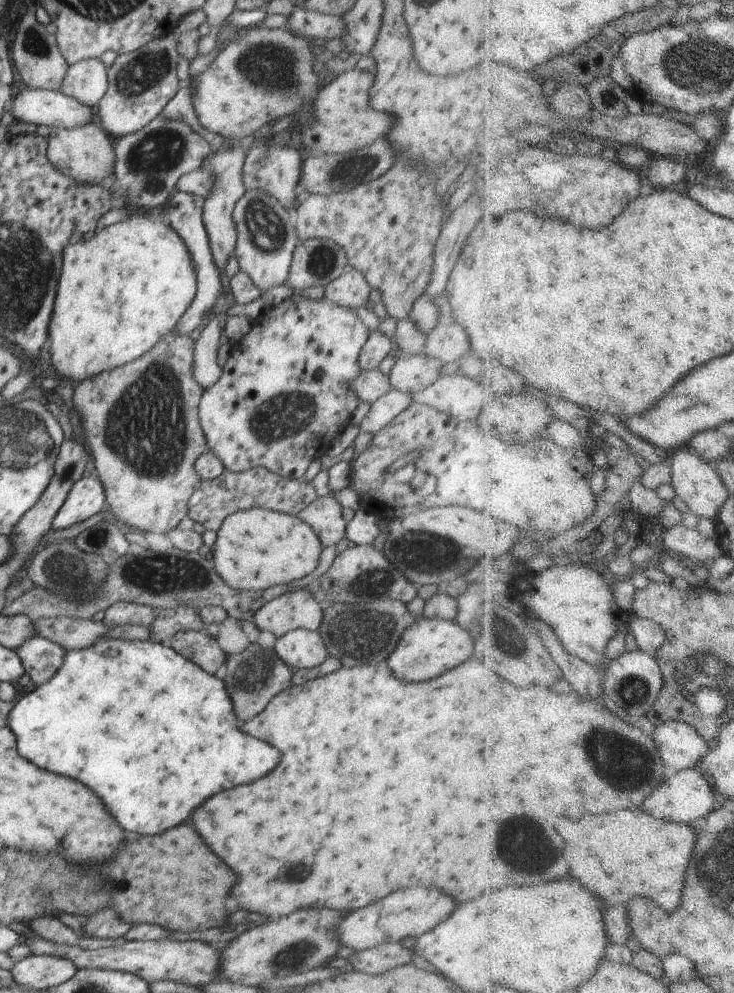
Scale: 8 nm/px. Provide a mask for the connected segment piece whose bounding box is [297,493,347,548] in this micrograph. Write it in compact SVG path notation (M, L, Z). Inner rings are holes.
M329 493L316 497L314 502L303 508L297 516L313 528L324 548L334 544L342 547L345 544L347 525L342 518L342 509L334 495Z

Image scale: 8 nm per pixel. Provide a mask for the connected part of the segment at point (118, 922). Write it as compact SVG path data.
M104 908L84 920L82 936L88 938L118 938L124 936L133 926L131 922L125 922L114 908Z

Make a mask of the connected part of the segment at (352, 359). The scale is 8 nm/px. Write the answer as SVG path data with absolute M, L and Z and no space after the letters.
M307 297L298 304L286 299L254 318L250 326L251 331L238 346L229 350L230 358L238 358L238 362L226 362L226 374L214 386L203 389L199 421L207 450L233 473L262 467L284 478L305 481L308 466L327 454L336 434L350 424L352 413L360 406L360 398L350 390L350 384L360 374L360 351L369 331L347 307Z

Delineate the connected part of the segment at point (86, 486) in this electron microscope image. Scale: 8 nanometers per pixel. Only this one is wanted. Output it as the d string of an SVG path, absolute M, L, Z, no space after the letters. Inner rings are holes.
M83 476L72 486L53 520L51 530L61 533L64 528L80 524L105 508L105 492L100 479L96 476Z

